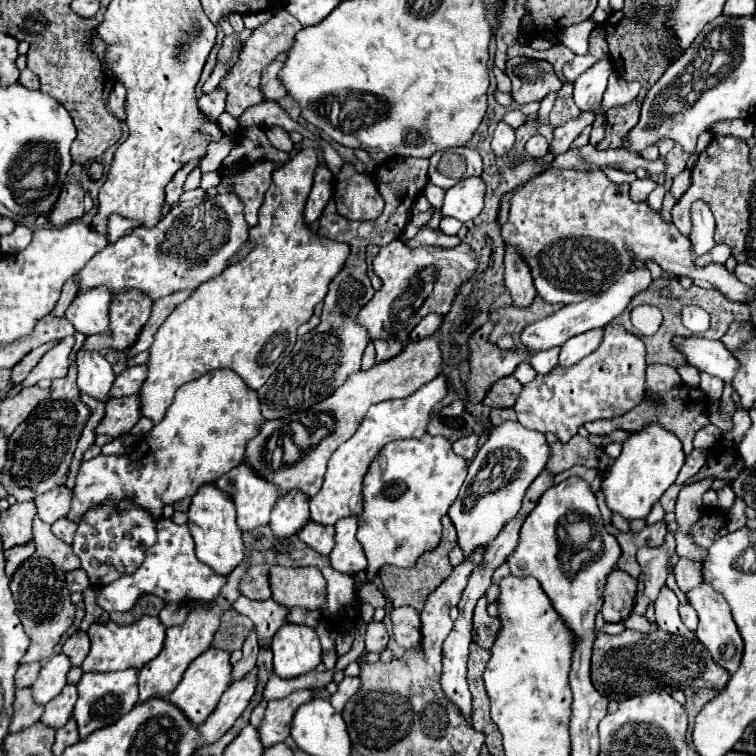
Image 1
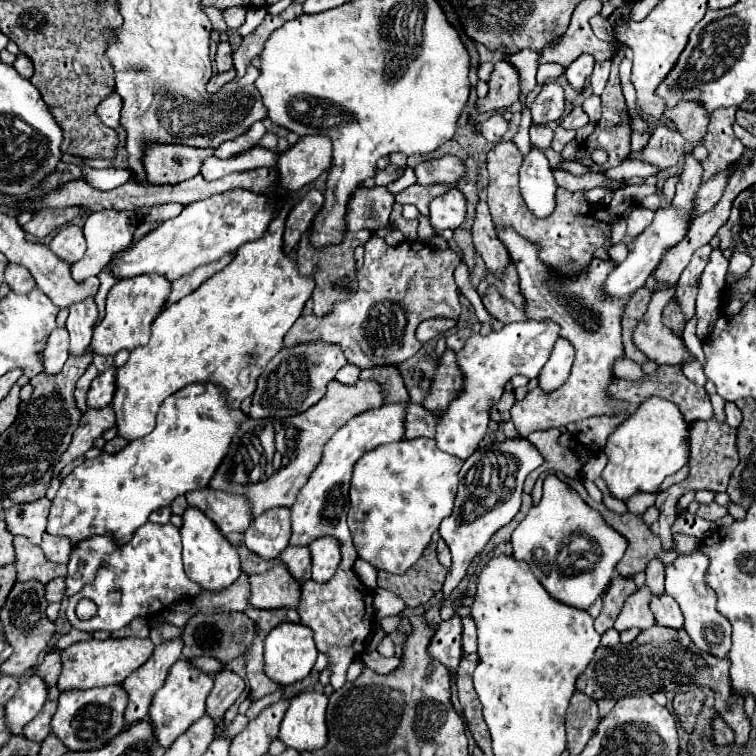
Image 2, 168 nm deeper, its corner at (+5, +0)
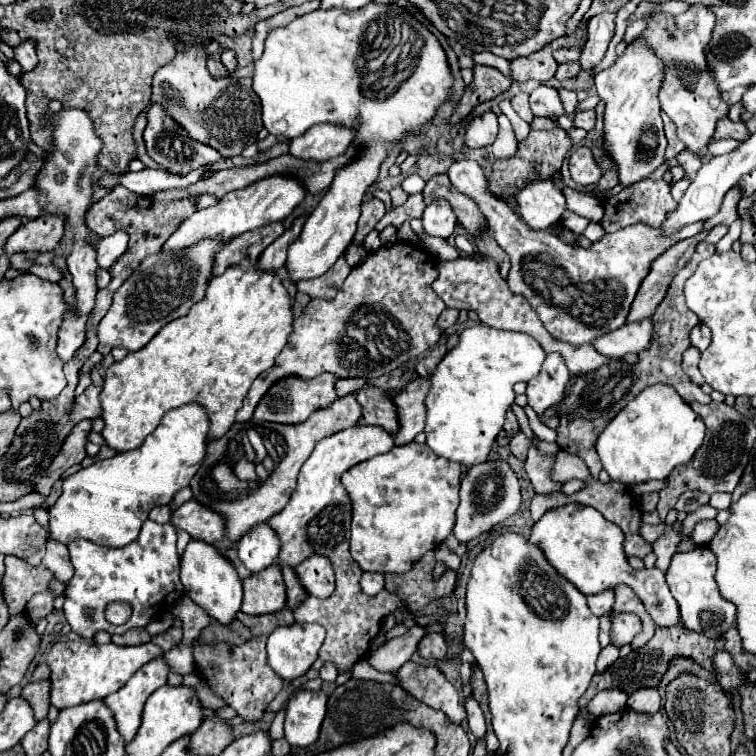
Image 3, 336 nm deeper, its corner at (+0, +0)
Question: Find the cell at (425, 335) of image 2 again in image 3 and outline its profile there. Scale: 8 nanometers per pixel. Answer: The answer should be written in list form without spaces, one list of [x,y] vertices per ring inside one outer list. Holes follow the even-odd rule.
[[[446,308],[446,310],[438,316],[438,326],[440,326],[440,330],[446,330],[446,328],[452,326],[456,320],[458,320],[458,310]]]

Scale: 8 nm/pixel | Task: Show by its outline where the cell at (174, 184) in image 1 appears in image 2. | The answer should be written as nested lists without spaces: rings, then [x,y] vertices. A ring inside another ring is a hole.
[[[153,144],[145,152],[145,170],[151,184],[179,184],[199,174],[199,168],[209,154],[213,154],[213,148],[191,148],[181,144]]]

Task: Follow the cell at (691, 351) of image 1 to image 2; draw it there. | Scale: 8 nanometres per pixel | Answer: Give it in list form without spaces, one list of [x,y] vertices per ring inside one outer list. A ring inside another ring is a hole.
[[[676,286],[657,290],[651,298],[649,310],[645,318],[635,328],[635,346],[645,352],[657,364],[687,364],[695,360],[695,354],[687,348],[683,338],[675,336],[667,326],[661,322],[663,306],[673,298]]]

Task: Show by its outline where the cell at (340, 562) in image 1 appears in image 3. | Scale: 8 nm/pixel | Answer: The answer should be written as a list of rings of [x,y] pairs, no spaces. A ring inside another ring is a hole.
[[[310,556],[294,568],[294,574],[308,596],[328,598],[334,592],[334,570],[330,560],[324,556]]]

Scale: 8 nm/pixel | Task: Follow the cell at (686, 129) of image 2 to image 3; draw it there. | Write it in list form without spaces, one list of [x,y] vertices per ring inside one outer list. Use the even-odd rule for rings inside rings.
[[[690,4],[690,8],[678,16],[652,10],[644,18],[648,18],[648,26],[642,30],[640,38],[656,52],[662,64],[666,64],[662,88],[658,92],[662,110],[678,126],[678,138],[686,148],[698,154],[708,146],[716,120],[728,114],[728,104],[722,100],[714,76],[710,76],[710,68],[706,68],[706,44],[710,42],[716,16],[704,4]]]

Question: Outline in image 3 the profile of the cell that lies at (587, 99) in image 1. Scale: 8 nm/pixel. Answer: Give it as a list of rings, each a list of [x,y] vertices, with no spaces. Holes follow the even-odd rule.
[[[602,12],[588,22],[588,40],[586,40],[582,56],[580,56],[582,70],[590,70],[590,68],[598,66],[600,60],[604,58],[608,44],[614,36],[614,28],[616,28],[614,18],[616,18],[616,14]]]

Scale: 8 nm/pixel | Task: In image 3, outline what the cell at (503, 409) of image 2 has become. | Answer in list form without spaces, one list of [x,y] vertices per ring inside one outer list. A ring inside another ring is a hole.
[[[508,410],[508,412],[506,412],[506,422],[504,422],[504,426],[502,426],[502,430],[500,430],[498,438],[496,438],[496,444],[498,444],[498,446],[508,446],[508,442],[510,442],[518,432],[520,432],[518,420],[516,420],[514,412]]]

